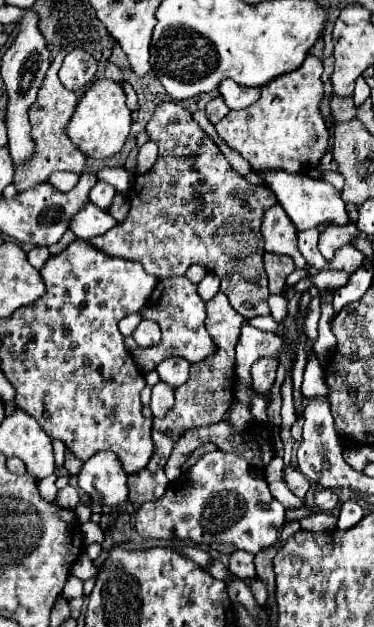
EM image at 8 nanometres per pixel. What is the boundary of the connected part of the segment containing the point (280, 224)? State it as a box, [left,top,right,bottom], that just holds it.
[262,204,306,269]

